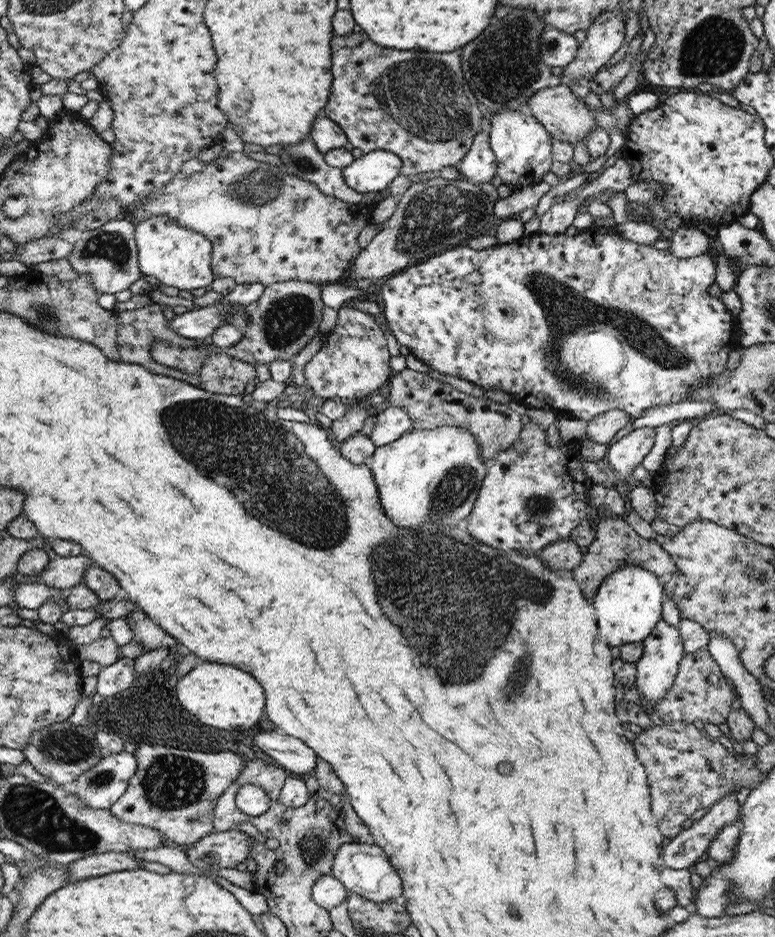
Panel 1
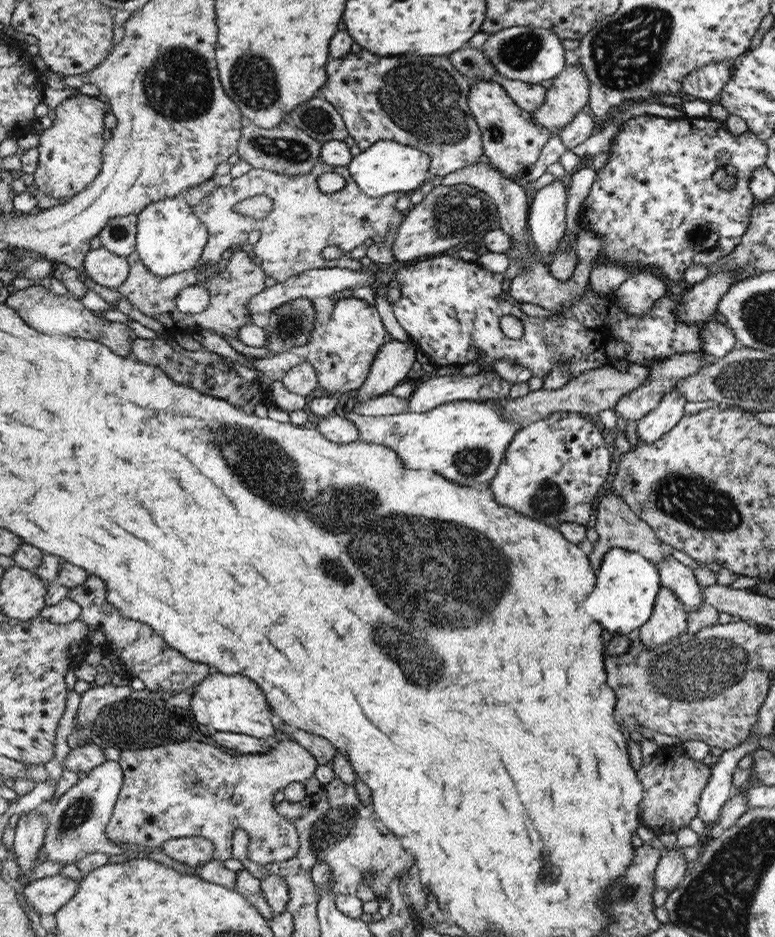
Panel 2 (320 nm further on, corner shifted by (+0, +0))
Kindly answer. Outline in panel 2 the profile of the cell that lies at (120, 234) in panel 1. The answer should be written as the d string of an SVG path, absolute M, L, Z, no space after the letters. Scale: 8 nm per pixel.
M136 214L111 218L97 234L102 247L118 256L127 257L136 249Z

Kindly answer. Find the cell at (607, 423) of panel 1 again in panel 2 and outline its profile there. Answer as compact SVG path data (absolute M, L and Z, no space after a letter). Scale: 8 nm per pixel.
M702 351L682 353L674 355L673 357L665 358L662 362L648 361L645 364L649 370L647 384L640 385L638 388L623 394L615 404L615 410L620 418L637 421L643 416L646 416L648 412L657 406L663 395L668 393L671 388L674 388L675 384L679 383L679 380L684 380L685 378L692 376L707 364L702 354Z

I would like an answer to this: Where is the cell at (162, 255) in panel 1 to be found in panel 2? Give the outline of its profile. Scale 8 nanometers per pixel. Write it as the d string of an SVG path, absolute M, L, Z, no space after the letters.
M182 197L153 202L139 212L135 251L140 259L159 277L178 274L198 266L205 246L209 243L208 227Z

